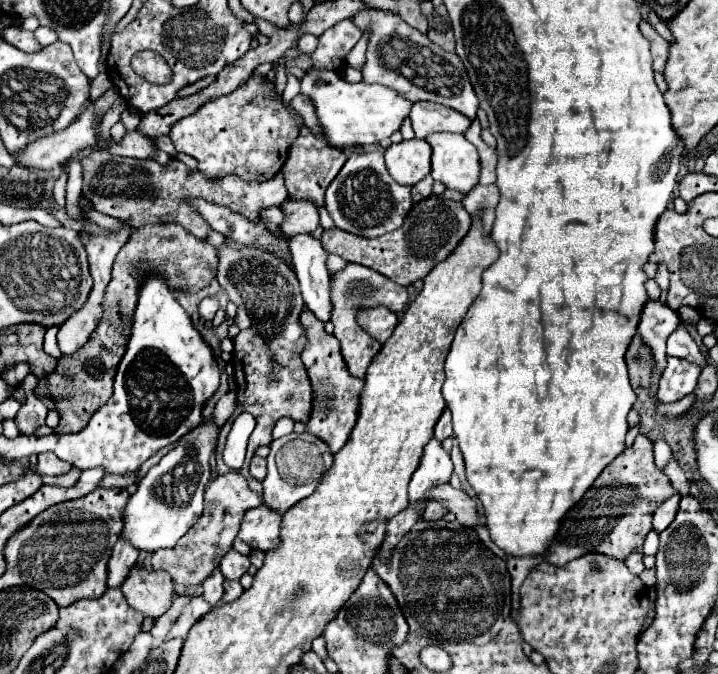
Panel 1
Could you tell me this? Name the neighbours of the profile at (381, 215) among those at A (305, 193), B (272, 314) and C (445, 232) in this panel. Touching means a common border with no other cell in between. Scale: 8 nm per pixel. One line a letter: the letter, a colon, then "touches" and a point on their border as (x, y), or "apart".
A: touches (333, 178)
B: apart
C: touches (380, 235)

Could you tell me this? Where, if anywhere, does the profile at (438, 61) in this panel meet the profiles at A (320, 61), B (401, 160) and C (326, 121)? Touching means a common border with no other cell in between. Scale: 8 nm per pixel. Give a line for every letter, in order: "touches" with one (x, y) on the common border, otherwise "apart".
A: touches (356, 26)
B: apart
C: touches (391, 89)

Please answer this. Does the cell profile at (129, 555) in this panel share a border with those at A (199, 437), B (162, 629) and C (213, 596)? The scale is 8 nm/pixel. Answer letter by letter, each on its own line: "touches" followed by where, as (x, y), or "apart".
A: touches (130, 542)
B: apart
C: apart

